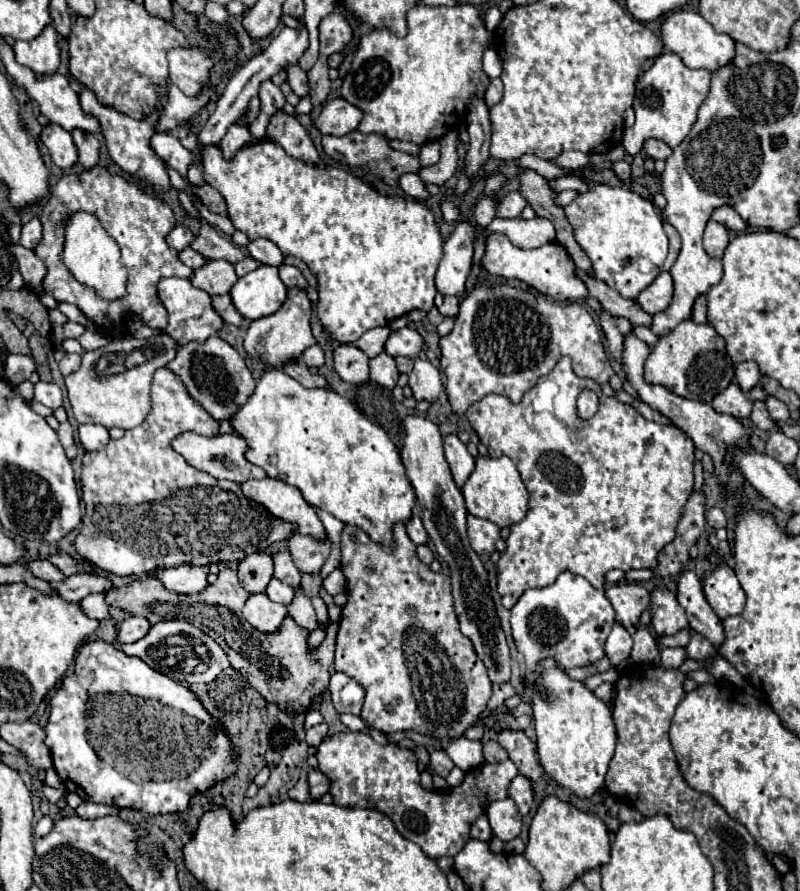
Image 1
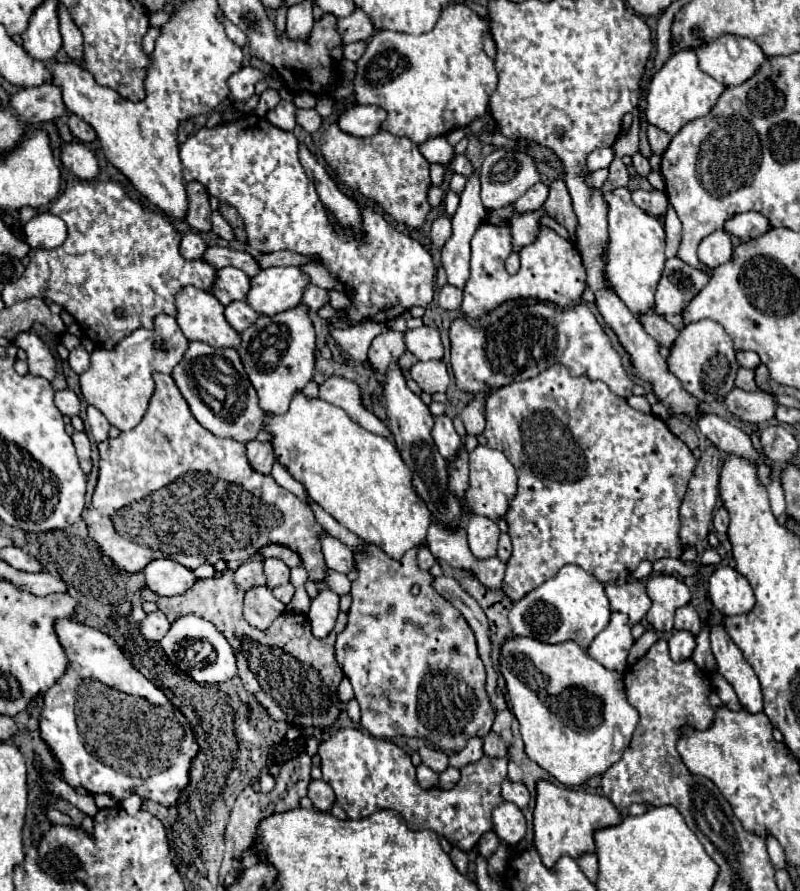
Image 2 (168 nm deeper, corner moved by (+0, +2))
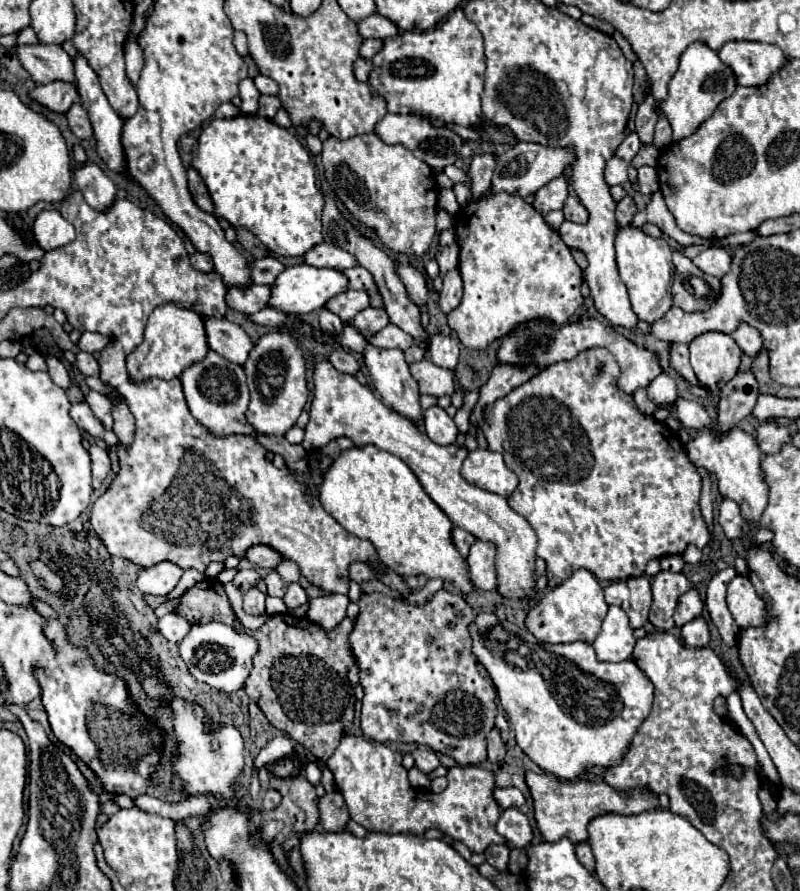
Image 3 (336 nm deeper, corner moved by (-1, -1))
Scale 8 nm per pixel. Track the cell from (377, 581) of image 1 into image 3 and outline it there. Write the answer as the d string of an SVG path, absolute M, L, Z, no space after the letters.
M440 589L422 605L384 593L362 593L358 605L360 613L348 641L364 689L360 715L362 733L378 743L404 741L428 745L460 765L482 763L486 759L486 733L494 727L496 717L496 691L494 685L482 677L478 661L472 655L470 625L476 619L472 607L462 595L446 589Z

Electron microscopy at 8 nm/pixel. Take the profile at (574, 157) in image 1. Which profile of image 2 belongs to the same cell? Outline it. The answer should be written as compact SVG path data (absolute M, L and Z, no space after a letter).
M597 148L589 154L587 158L587 166L589 170L599 170L599 168L609 168L609 164L613 162L613 148Z

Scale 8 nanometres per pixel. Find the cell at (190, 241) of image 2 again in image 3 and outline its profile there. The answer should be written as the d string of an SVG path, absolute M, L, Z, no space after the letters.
M196 251L194 255L190 255L190 265L192 265L194 269L200 269L200 271L204 271L204 273L214 269L210 255L208 255L208 253L200 253L200 251Z

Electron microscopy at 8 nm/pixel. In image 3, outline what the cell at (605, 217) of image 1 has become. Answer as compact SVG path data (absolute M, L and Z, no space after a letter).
M620 227L616 231L616 261L618 261L618 273L622 283L628 289L628 297L632 303L634 313L638 319L654 323L658 321L670 307L670 283L672 283L672 249L664 239L650 237L642 227Z

